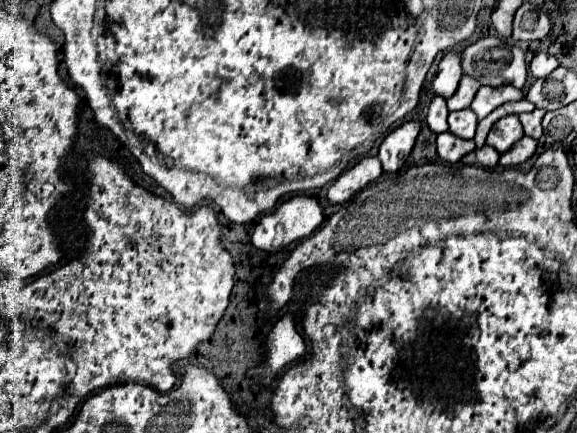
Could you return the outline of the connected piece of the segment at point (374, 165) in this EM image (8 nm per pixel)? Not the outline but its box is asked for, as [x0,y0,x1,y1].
[328,157,382,203]

